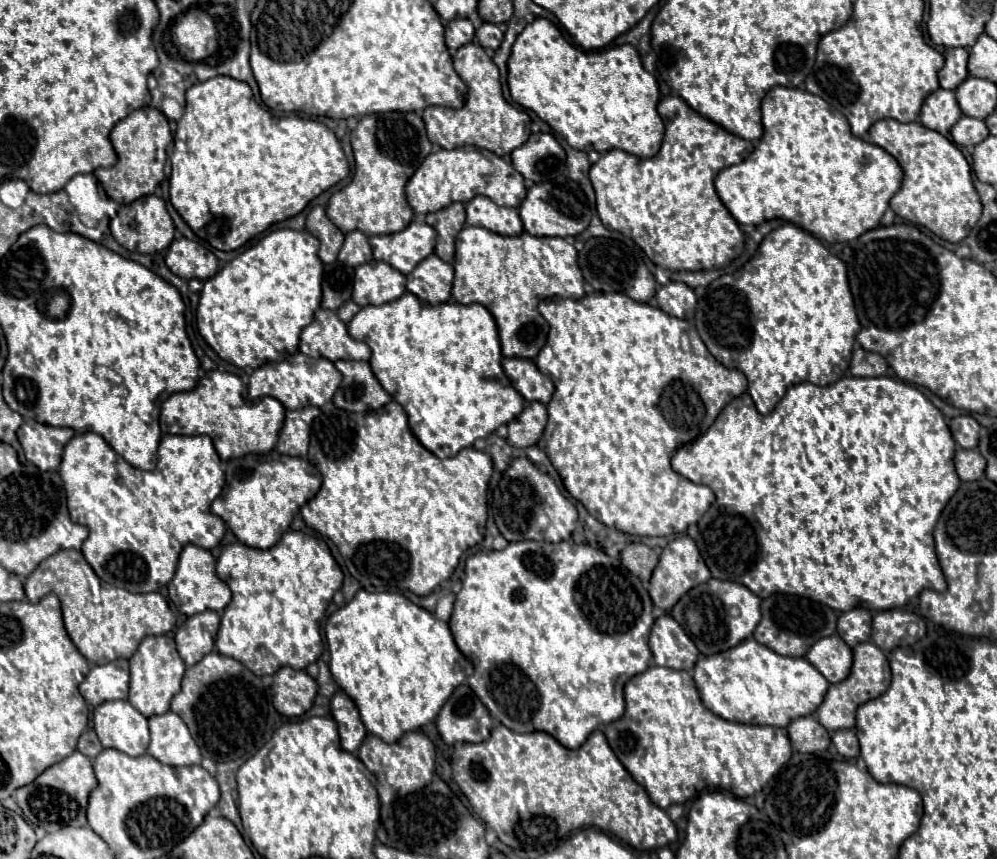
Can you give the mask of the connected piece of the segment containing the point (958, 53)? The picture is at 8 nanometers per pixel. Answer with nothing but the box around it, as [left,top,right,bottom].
[939,48,967,90]

